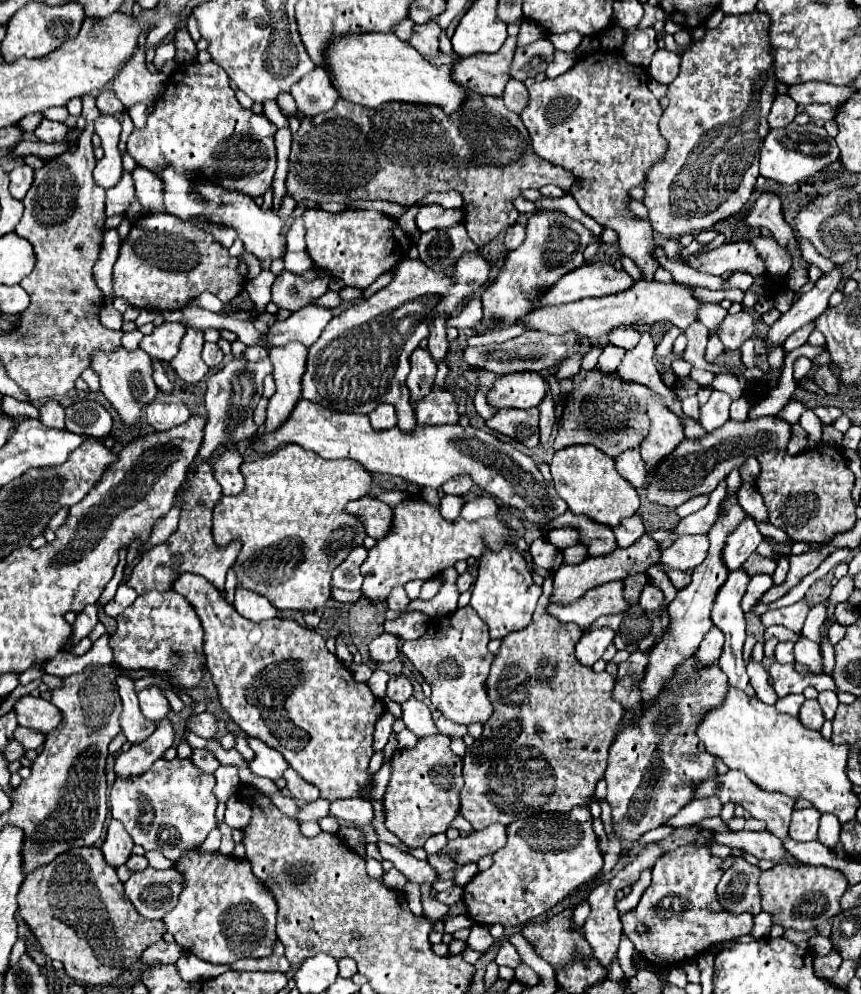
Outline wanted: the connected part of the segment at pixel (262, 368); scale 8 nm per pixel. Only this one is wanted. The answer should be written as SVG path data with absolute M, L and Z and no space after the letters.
M261 359L257 363L249 361L233 361L225 365L217 373L207 379L207 393L205 393L205 409L207 409L207 427L203 445L195 457L195 463L189 469L197 469L195 465L211 461L219 447L229 443L239 443L257 435L257 425L253 423L253 409L257 407L261 393L263 393L263 377L271 373L271 361Z

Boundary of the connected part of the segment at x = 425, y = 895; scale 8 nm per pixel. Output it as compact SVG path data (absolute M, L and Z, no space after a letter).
M423 883L423 885L420 886L423 913L426 917L443 921L448 914L449 907L433 898L430 893L431 889L431 883Z

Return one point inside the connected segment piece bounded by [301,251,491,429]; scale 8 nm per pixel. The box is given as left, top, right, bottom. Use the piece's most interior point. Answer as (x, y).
(361, 360)

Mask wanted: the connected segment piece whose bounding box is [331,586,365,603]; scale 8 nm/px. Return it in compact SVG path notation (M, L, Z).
M333 586L331 587L331 597L342 603L355 602L360 598L363 599L365 598L361 590L355 592L349 592L349 591L336 589Z

